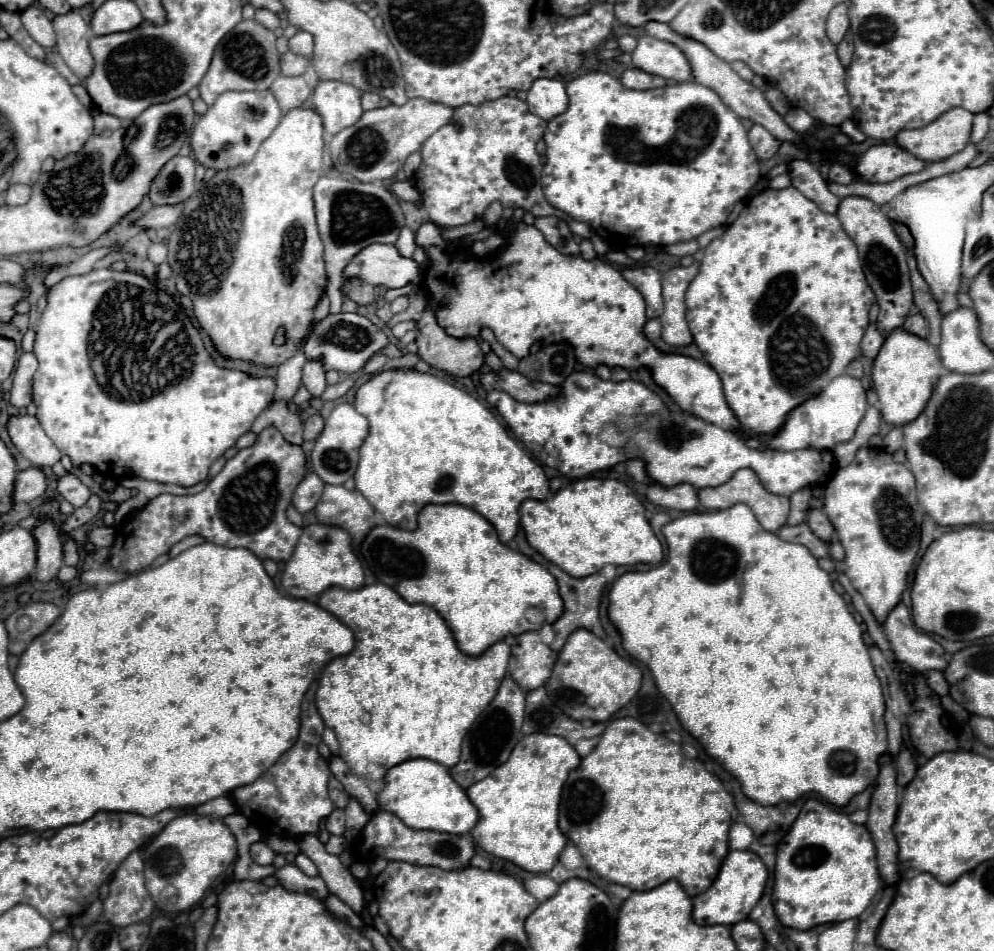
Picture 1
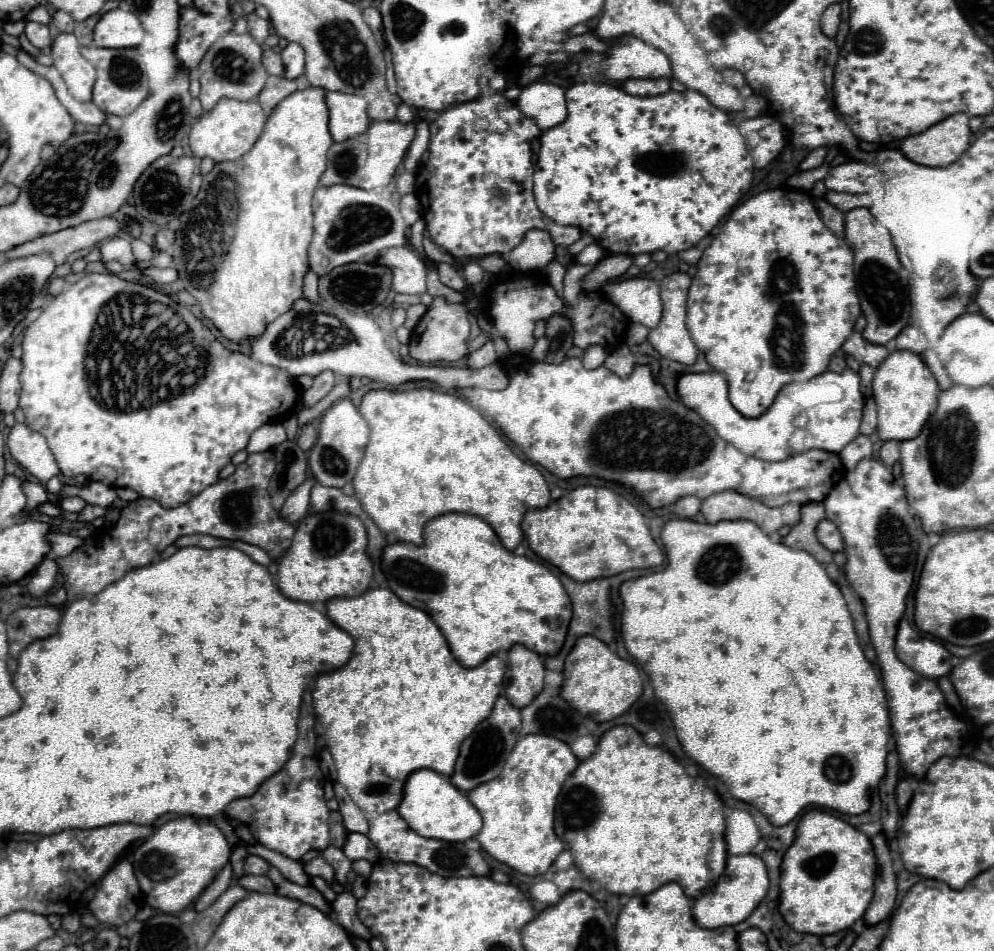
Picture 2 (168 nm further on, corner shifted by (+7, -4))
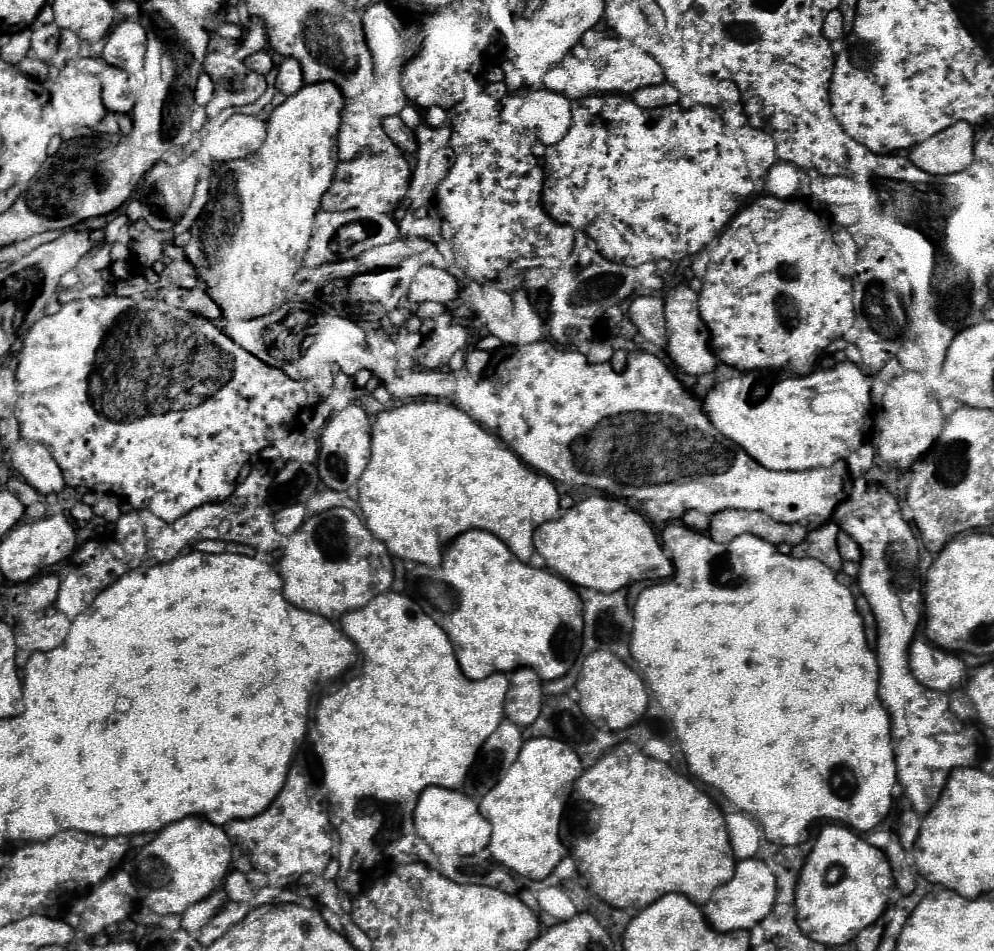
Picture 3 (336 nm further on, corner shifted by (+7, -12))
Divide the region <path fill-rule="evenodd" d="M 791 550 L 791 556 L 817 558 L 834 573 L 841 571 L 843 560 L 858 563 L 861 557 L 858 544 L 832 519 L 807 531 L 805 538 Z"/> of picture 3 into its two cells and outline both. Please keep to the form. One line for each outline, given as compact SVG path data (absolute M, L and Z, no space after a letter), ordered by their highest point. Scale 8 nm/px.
M832 519L817 526L817 529L807 531L805 538L798 545L793 545L791 556L798 558L809 556L817 558L829 566L834 573L841 571L843 558L838 553L836 538L839 530L838 524Z
M839 530L836 538L836 546L838 553L843 560L848 560L858 563L861 557L861 550L854 539L844 530Z

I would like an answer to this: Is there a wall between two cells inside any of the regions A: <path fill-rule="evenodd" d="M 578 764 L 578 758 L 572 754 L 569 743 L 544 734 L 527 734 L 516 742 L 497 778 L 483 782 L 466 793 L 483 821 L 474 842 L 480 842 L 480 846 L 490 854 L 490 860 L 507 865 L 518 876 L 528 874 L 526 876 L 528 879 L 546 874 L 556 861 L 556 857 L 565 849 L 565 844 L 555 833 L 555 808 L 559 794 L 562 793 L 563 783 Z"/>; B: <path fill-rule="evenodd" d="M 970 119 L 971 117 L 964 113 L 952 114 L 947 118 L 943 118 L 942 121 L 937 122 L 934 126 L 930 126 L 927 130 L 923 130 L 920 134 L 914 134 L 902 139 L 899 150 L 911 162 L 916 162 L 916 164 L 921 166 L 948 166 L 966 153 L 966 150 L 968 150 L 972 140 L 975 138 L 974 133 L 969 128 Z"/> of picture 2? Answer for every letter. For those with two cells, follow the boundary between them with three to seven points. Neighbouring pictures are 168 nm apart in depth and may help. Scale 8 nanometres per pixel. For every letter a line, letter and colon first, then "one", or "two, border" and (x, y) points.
A: one
B: one

